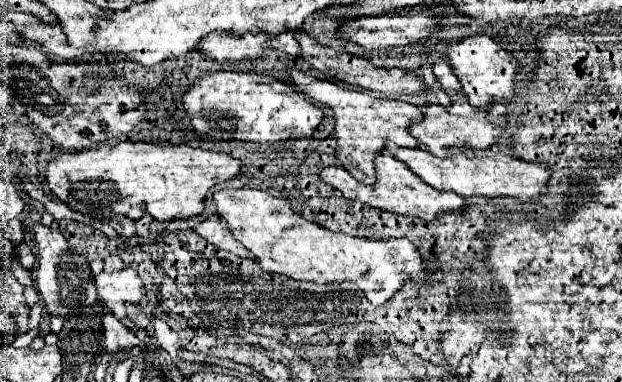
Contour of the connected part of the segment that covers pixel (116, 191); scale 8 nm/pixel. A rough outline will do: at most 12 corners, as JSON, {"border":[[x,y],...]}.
{"border":[[120,142],[46,166],[78,214],[202,214],[230,154]]}

